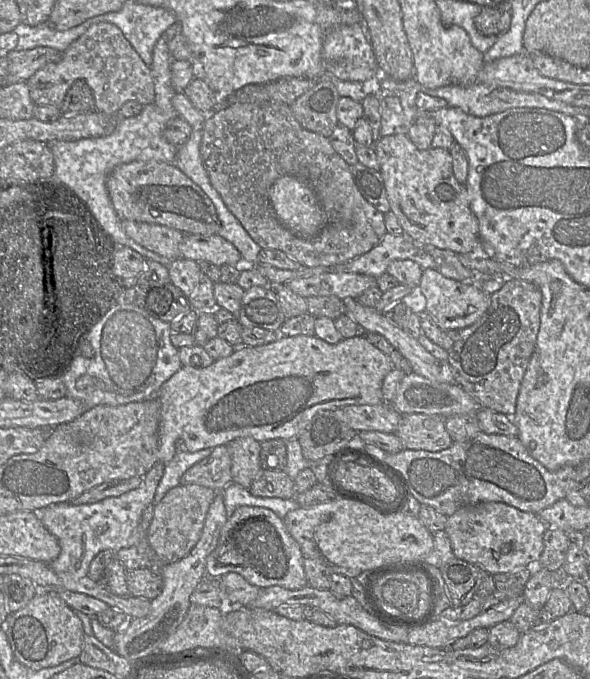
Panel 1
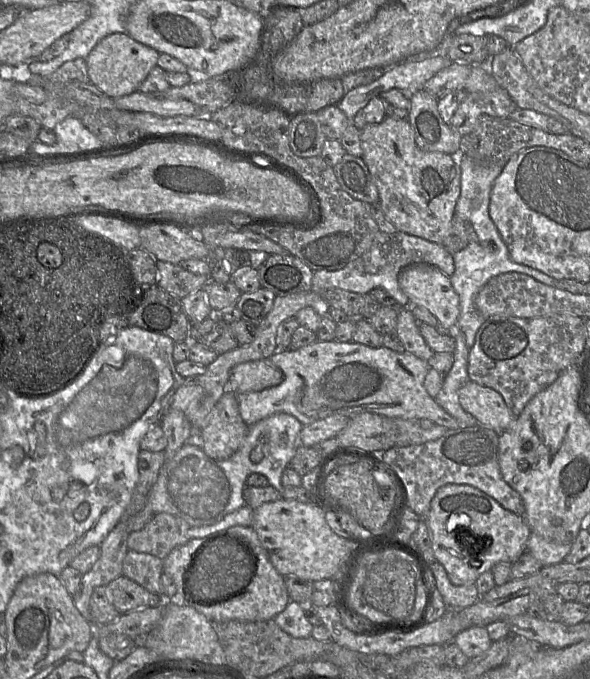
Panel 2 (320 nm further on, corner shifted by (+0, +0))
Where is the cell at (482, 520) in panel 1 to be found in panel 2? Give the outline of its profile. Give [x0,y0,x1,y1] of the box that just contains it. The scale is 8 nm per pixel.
[425,484,531,586]

